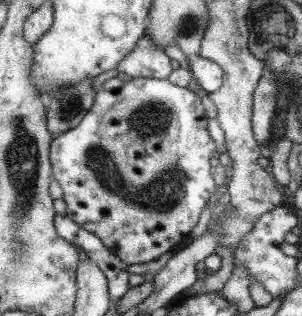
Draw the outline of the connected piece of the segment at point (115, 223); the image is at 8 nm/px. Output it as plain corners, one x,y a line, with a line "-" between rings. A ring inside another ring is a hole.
132,78
124,82
120,89
116,91
108,91
101,89
96,92
94,105
90,111
86,113
84,119
78,123
74,129
69,129
59,133
58,137
51,143
51,161
52,176
63,189
63,197
67,201
67,215
86,231
98,236
98,239
108,247
110,252
118,256
125,264
134,265
134,263
148,263
148,261
156,261
166,251
172,251
176,245
180,245
194,229
194,225
198,223
198,217
202,213
202,209
206,207
208,199
214,195
217,190
216,183
210,175
210,159
217,150
218,145
214,145
214,141
210,139
210,133
206,129
208,125
208,115
204,111
204,105
200,103
200,97
196,97
194,92
188,91
188,88
172,85
167,79
156,78
-
174,118
176,118
176,147
158,147
156,145
156,137
168,133
168,127
174,127

